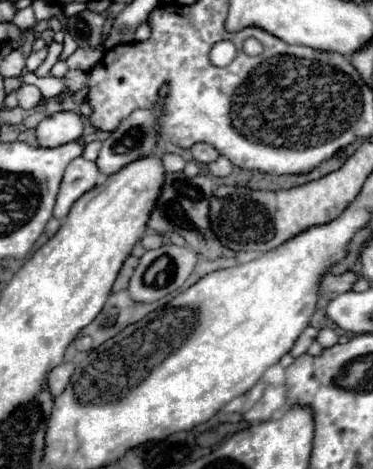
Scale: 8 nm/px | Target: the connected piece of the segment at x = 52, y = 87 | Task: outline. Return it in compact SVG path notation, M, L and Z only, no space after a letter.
M27 73L27 75L21 75L21 79L23 79L23 83L33 83L33 85L37 85L37 87L41 89L43 97L47 97L47 99L57 97L57 95L69 91L69 89L67 89L67 83L65 83L63 79L57 79L57 77L41 77L41 79L39 79L39 77L35 77L33 73Z

